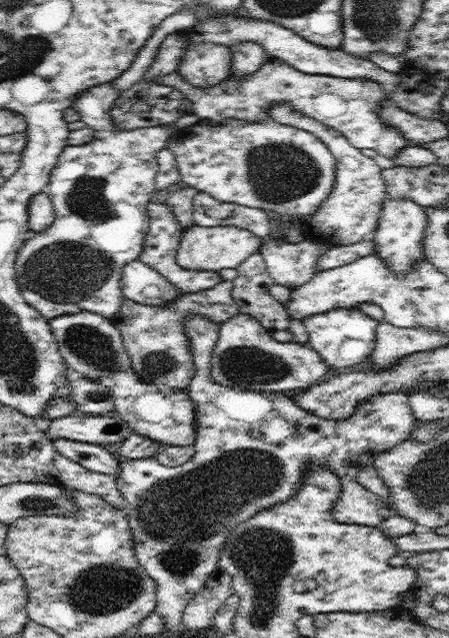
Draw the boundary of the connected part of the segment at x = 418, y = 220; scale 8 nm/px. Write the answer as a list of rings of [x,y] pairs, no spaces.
[[[391,198],[386,200],[381,209],[379,223],[371,239],[375,241],[375,253],[394,273],[404,275],[412,266],[425,259],[424,234],[427,228],[427,207],[415,204],[409,198]]]

